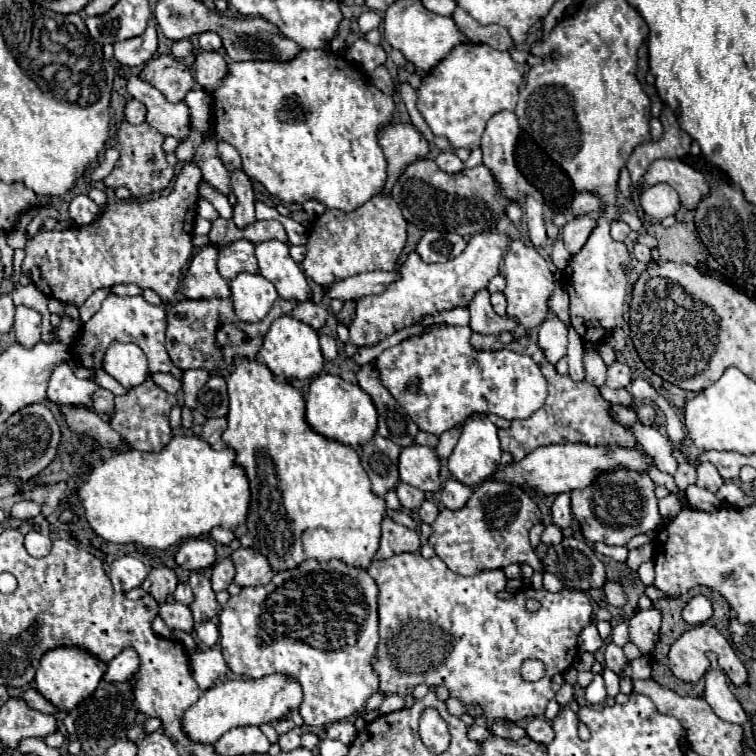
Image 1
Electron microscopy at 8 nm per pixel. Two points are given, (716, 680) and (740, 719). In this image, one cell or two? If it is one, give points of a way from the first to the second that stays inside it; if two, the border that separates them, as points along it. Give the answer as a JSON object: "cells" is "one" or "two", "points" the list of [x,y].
{"cells":"one","points":[[735,719]]}

